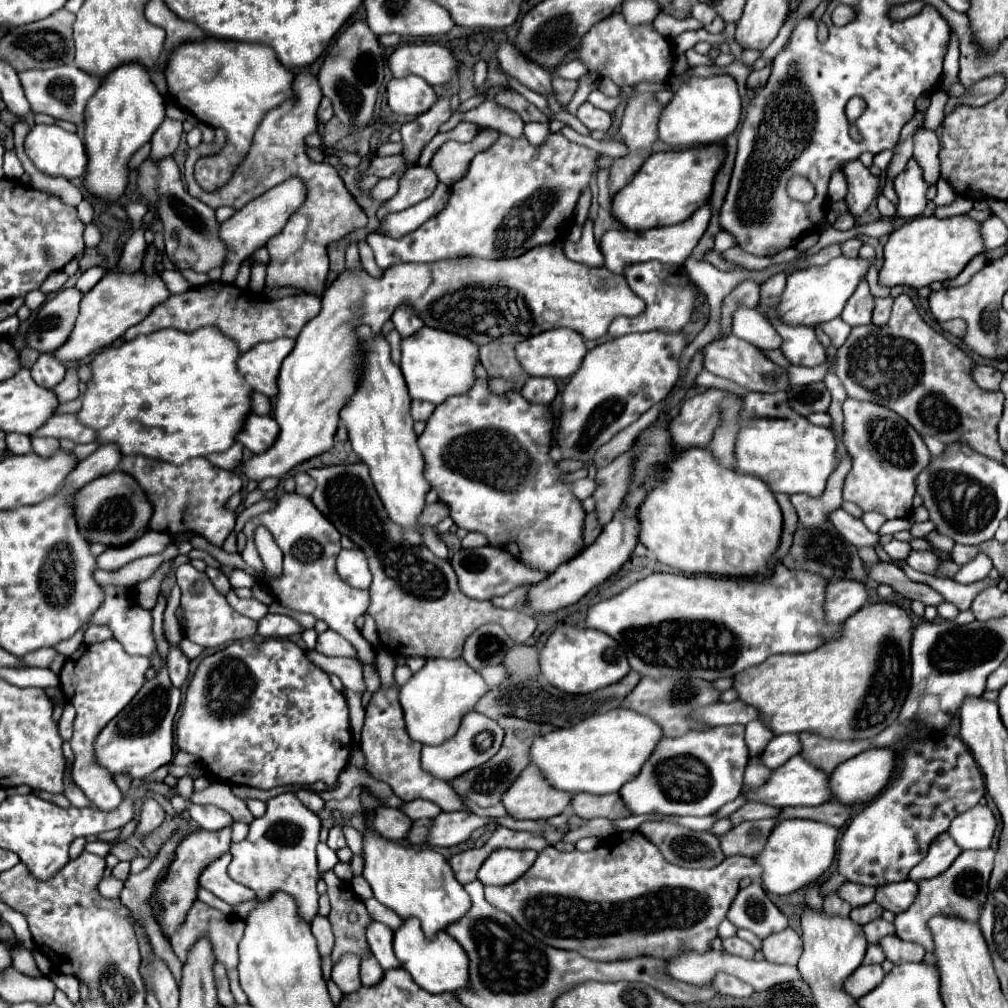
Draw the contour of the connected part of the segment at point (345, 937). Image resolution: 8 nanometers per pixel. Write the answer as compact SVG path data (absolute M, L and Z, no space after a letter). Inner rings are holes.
M334 871L322 873L322 879L328 887L326 893L332 905L332 911L328 915L336 939L332 949L332 961L336 963L344 953L356 953L358 957L364 957L364 953L368 951L364 929L372 921L372 917L368 915L364 903L358 897L350 897L356 895L350 883L340 881Z

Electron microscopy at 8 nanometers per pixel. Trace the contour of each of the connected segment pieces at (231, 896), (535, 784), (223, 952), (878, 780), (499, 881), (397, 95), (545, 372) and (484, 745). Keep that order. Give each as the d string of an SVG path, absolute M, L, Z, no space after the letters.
M226 853L222 855L220 859L212 861L208 867L204 867L204 871L200 873L200 879L198 883L212 891L216 897L220 897L222 901L230 903L230 905L238 905L238 903L244 903L244 901L250 901L250 899L256 899L256 895L252 893L252 889L232 881L228 877L228 865L232 861L232 855Z
M536 765L524 769L516 785L504 793L504 807L514 819L550 819L570 805L572 793L554 789Z
M194 901L194 905L190 907L190 911L186 913L184 923L182 923L180 929L176 929L174 935L170 937L172 949L174 949L176 957L178 957L182 963L186 963L186 957L188 957L190 947L192 947L200 937L208 937L210 943L212 943L212 951L214 951L216 961L224 963L224 967L226 967L226 971L228 971L230 991L232 991L236 1003L242 1003L242 1005L244 1005L248 999L244 997L244 991L242 991L240 985L238 985L238 971L236 971L236 967L238 967L238 943L240 943L240 939L242 939L244 927L246 927L246 925L244 925L244 921L242 921L238 915L234 915L234 913L228 915L228 913L222 913L222 911L218 911L218 909L208 907L208 905L202 903L202 901Z
M874 747L874 749L868 749L860 755L856 755L852 761L846 761L844 765L840 765L840 769L836 769L832 773L830 787L832 787L832 793L838 801L842 801L846 805L864 805L880 795L880 791L890 783L894 771L896 771L894 751Z
M496 849L482 863L478 871L478 879L484 885L508 885L520 879L536 861L538 853L532 849Z
M408 75L388 81L386 99L388 107L396 115L420 115L436 103L436 93L424 79Z
M566 327L548 329L536 337L530 337L528 341L522 341L520 345L516 345L516 357L518 357L520 365L524 365L524 371L530 377L552 377L552 379L572 377L572 373L576 373L576 369L580 367L580 361L584 359L586 351L588 349L584 345L584 337Z
M468 713L462 719L462 725L454 737L444 741L442 745L424 745L422 747L422 769L430 773L436 779L442 779L446 783L454 781L456 777L464 775L466 771L486 763L490 757L494 757L500 751L504 739L504 729L490 717L484 717L482 713Z

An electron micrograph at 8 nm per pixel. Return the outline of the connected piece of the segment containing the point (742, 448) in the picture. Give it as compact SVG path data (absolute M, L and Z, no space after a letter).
M785 392L776 393L748 393L744 397L742 413L738 415L738 421L742 423L738 437L736 437L736 467L742 473L752 473L760 477L774 493L806 493L812 497L820 497L820 493L826 487L826 479L836 467L836 441L830 429L816 427L806 421L806 417L800 417L794 409L790 409Z

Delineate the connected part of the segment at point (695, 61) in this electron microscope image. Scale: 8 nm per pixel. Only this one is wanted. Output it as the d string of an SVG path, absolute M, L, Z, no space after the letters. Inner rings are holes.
M688 49L685 52L686 59L688 59L688 65L690 67L698 67L698 65L712 65L712 59L708 59L706 55L700 55L696 53L695 49Z

